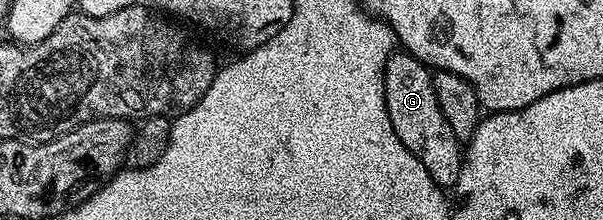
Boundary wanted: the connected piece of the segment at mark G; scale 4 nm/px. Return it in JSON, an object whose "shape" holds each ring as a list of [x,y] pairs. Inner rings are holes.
{"shape":[[[411,53],[390,54],[383,76],[387,116],[391,116],[391,128],[395,128],[395,136],[399,136],[399,140],[403,140],[405,147],[417,157],[419,164],[427,168],[431,180],[435,180],[435,184],[442,188],[453,188],[459,180],[463,146],[443,116],[439,100],[435,100],[433,75],[434,71]]]}

